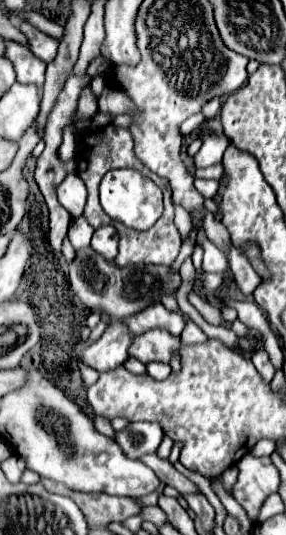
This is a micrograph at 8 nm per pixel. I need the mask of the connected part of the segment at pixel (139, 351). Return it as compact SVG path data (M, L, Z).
M150 329L150 331L134 337L134 343L130 347L130 355L140 359L142 363L150 363L150 361L170 363L174 353L180 355L182 345L184 343L180 337L172 337L164 329Z

